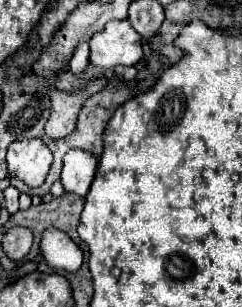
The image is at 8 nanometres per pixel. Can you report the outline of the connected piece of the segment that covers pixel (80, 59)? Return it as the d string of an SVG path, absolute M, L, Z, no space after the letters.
M88 43L78 45L78 49L76 49L74 57L70 59L70 71L72 71L74 75L80 75L80 73L88 67L88 53L90 53Z

